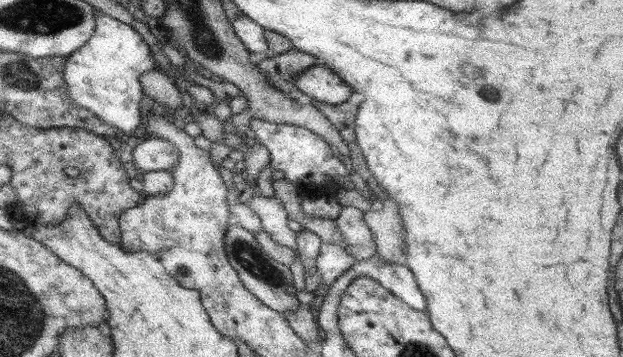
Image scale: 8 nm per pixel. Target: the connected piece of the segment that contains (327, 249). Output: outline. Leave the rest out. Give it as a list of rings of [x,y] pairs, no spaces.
[[[321,243],[315,267],[320,275],[320,283],[332,284],[355,260],[339,244]]]

